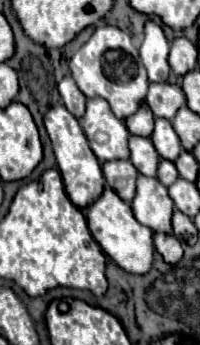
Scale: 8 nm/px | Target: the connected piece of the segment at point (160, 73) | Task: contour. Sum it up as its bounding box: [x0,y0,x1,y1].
[140,22,170,82]

